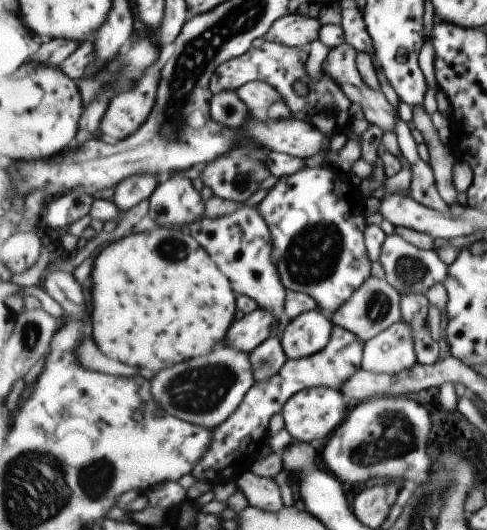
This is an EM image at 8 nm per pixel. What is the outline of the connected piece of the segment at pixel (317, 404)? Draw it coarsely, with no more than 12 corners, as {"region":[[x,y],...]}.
{"region":[[338,389],[300,391],[283,409],[297,441],[320,446],[351,406]]}

